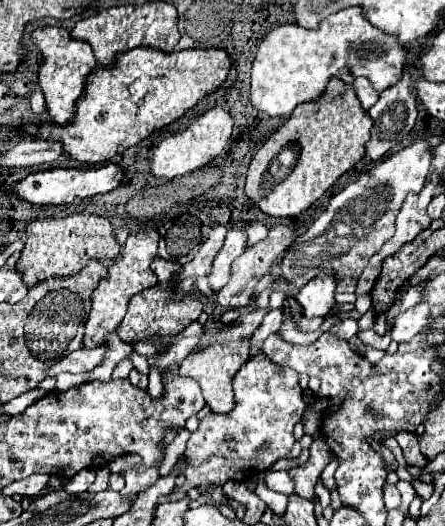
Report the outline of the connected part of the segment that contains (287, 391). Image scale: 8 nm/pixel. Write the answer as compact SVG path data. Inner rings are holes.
M256 355L240 367L232 389L234 409L226 415L210 413L200 421L198 431L194 431L186 443L186 483L176 487L168 497L162 497L158 505L184 499L192 487L206 493L210 485L222 487L226 481L246 481L246 477L254 477L254 473L268 471L278 459L292 451L292 431L306 409L298 373L290 367L270 363L264 355Z

